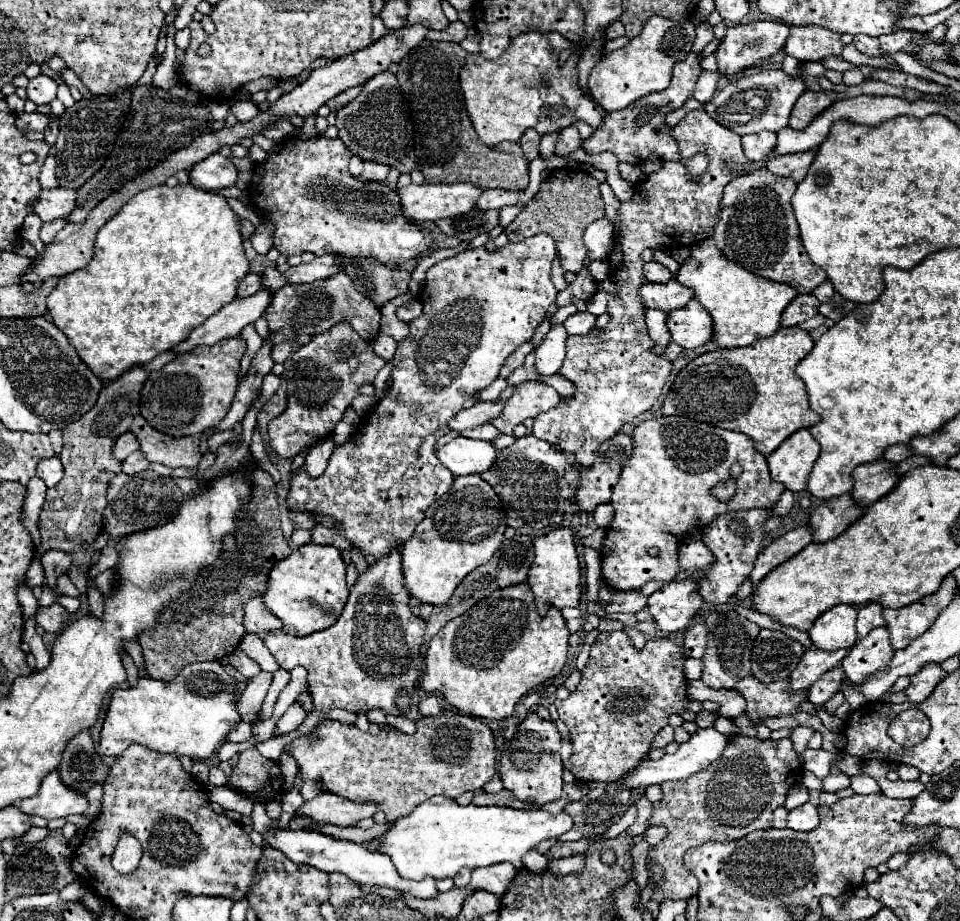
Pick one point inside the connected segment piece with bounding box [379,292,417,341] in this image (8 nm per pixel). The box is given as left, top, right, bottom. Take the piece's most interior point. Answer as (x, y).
(391, 326)

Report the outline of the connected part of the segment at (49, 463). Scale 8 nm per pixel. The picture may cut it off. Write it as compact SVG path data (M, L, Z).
M59 457L41 459L37 465L37 477L41 477L47 487L55 487L63 479L63 465Z

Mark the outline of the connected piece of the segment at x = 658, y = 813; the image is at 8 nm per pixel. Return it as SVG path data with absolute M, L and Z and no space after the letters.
M735 737L723 751L721 759L695 773L693 777L681 781L665 781L661 783L663 801L655 803L651 825L665 825L669 835L659 845L651 847L649 859L663 865L665 879L653 891L655 901L663 899L689 899L697 895L697 881L689 871L681 871L685 867L675 865L683 861L683 855L691 847L699 847L709 841L735 841L745 837L757 829L769 829L773 811L785 803L787 791L801 781L801 761L793 751L793 743L789 739L767 739L761 741L757 737Z

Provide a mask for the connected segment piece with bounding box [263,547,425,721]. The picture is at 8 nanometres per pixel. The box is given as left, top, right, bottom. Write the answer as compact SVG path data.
M393 547L393 549L389 551L389 557L377 559L373 565L369 565L369 567L365 569L365 573L359 575L357 583L355 583L353 589L351 589L349 601L347 601L347 605L345 605L345 609L343 609L343 613L341 613L341 617L337 619L335 625L331 625L331 627L325 629L325 631L317 631L317 633L313 633L313 635L307 635L307 637L289 637L283 629L277 629L277 631L273 631L273 633L267 633L263 641L265 641L265 647L267 647L267 649L273 653L273 657L277 659L277 663L279 663L281 669L291 671L293 667L301 665L301 667L305 667L305 669L309 671L309 689L311 689L311 695L313 695L313 707L315 707L317 711L347 709L347 711L353 711L353 713L365 713L365 711L369 711L369 709L381 709L385 715L401 715L401 717L409 717L409 719L417 721L417 719L419 719L417 705L419 705L419 699L421 699L421 695L419 695L421 689L419 689L417 681L419 681L419 669L423 669L423 657L419 655L419 653L421 653L419 649L421 649L421 637L423 637L423 633L425 633L425 621L419 619L419 617L415 617L415 615L411 613L411 607L409 607L409 593L405 593L405 583L401 581L401 551L399 551L399 547Z

